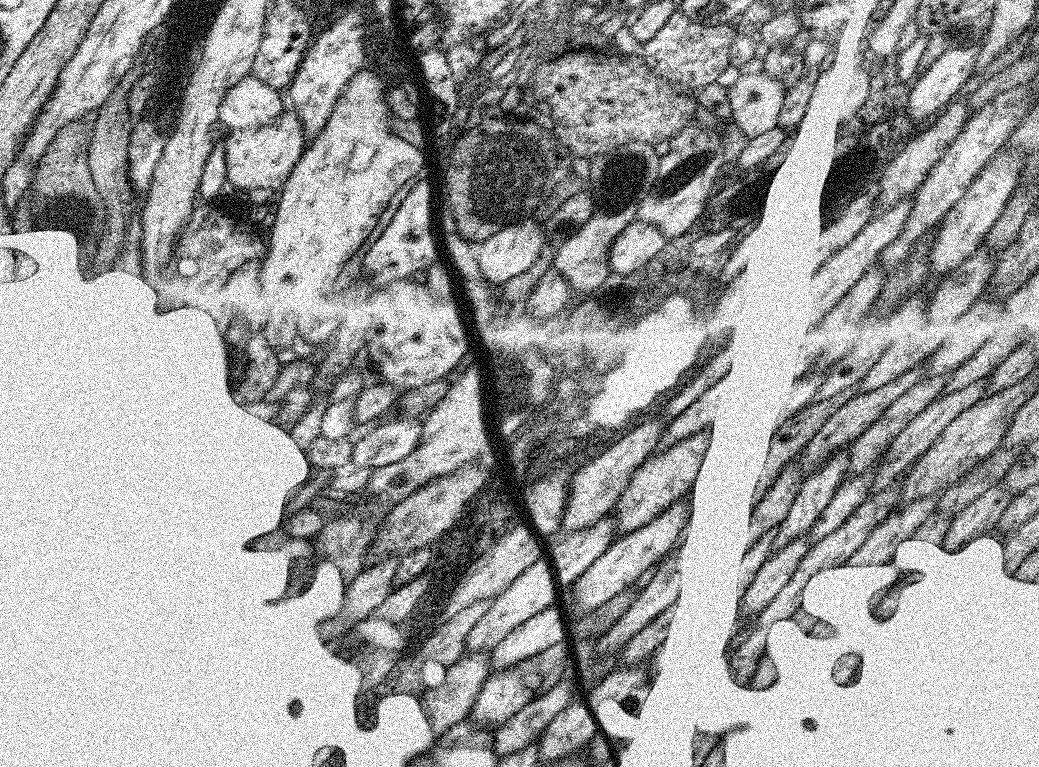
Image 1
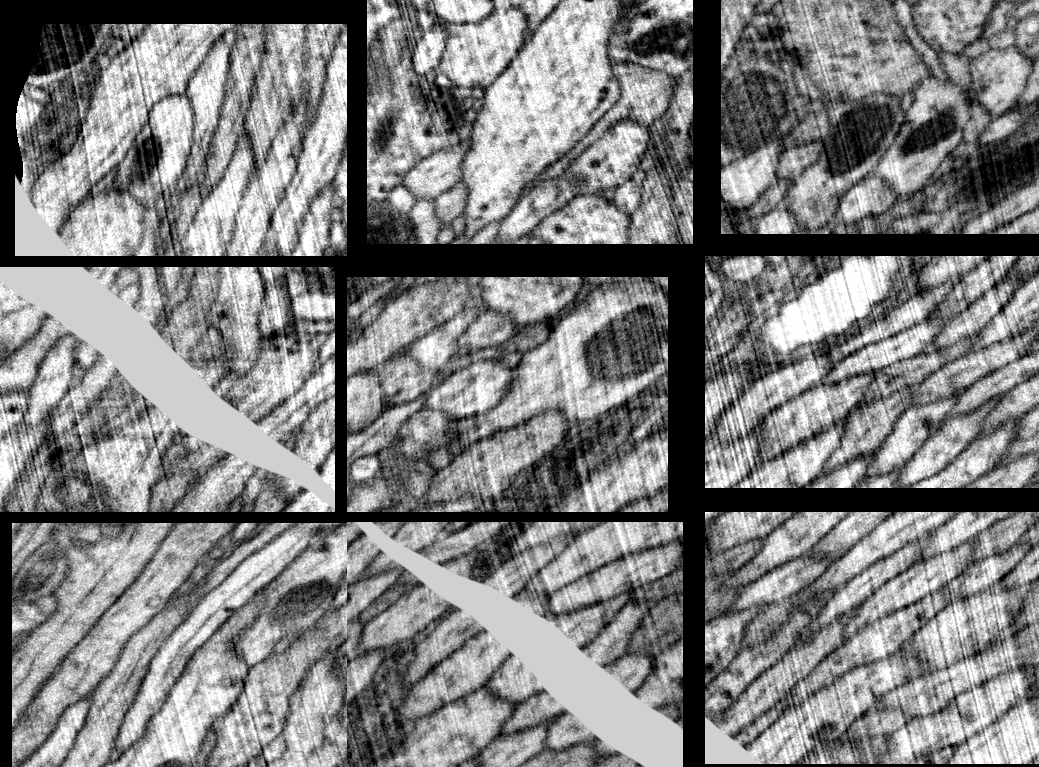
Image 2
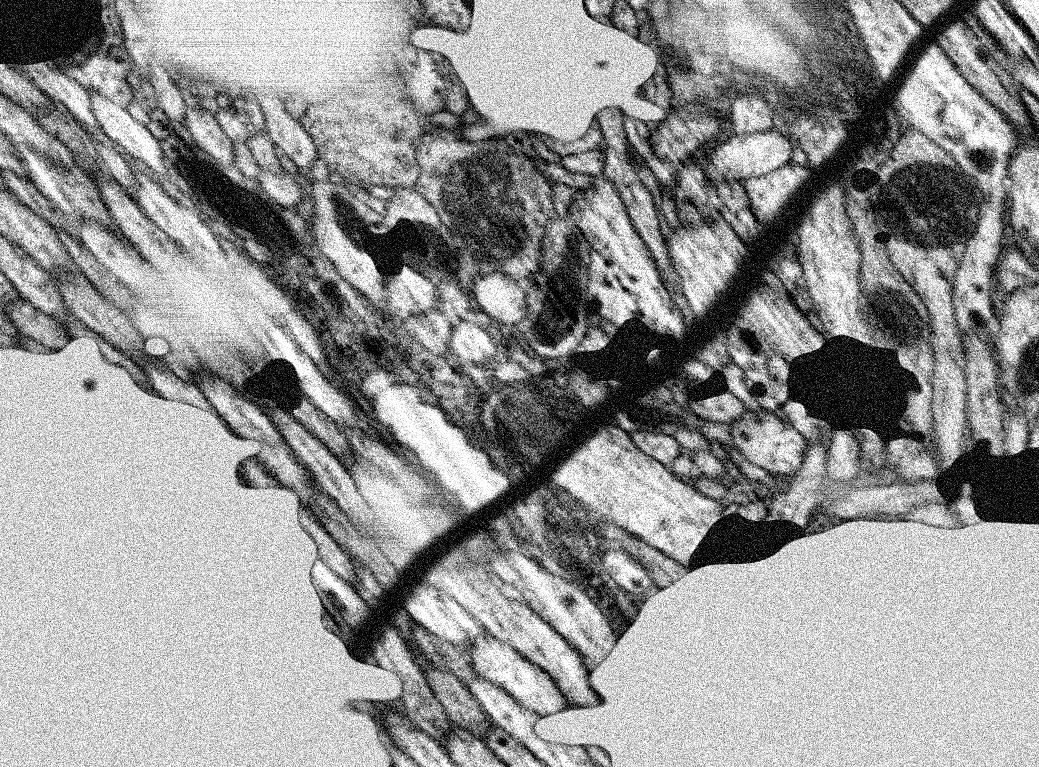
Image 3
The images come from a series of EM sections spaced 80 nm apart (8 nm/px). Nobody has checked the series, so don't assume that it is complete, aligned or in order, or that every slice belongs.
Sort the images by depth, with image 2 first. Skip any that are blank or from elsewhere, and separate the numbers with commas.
2, 1, 3

